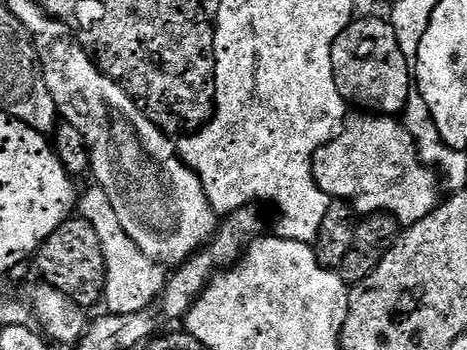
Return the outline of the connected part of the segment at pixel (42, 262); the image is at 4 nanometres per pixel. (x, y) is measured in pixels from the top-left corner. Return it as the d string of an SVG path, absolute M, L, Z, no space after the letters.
M72 216L62 222L57 232L50 234L39 245L33 255L33 263L39 269L39 274L46 285L57 288L57 292L65 292L69 300L78 306L92 308L100 305L107 289L107 265L101 252L101 240L97 240L97 232L93 224L89 224L82 216Z

